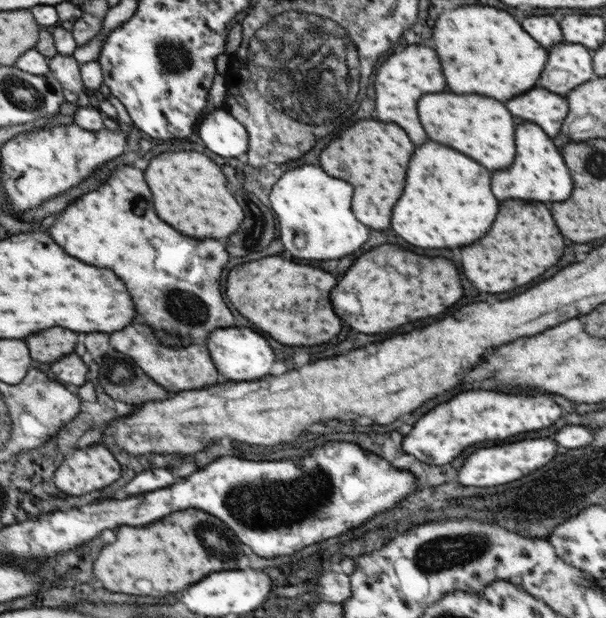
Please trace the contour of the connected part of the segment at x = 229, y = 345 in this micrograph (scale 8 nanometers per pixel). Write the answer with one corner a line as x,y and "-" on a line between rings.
218,328
214,330
214,334
210,334
206,346
218,372
224,374
228,380
236,380
236,382
254,380
270,374
270,368
276,360
270,344
250,328

